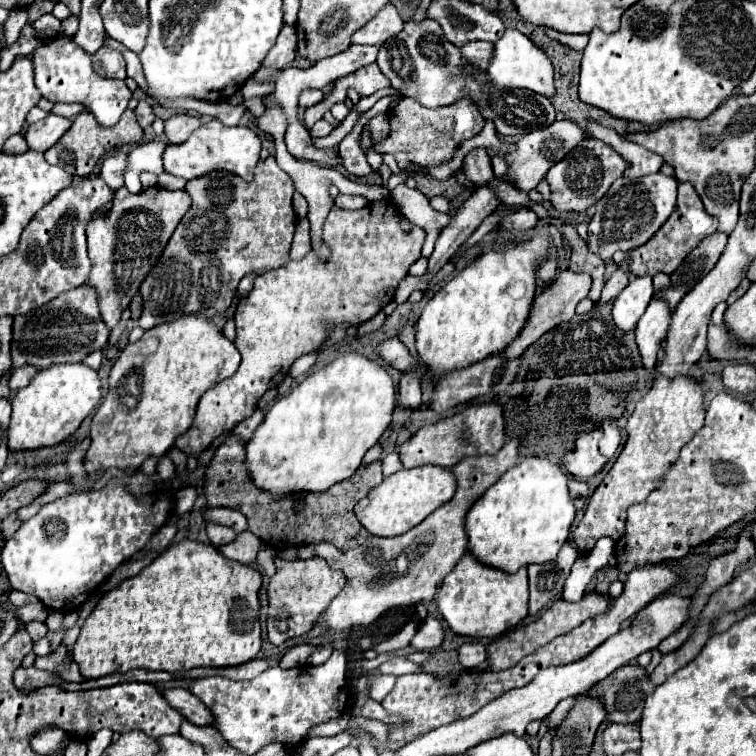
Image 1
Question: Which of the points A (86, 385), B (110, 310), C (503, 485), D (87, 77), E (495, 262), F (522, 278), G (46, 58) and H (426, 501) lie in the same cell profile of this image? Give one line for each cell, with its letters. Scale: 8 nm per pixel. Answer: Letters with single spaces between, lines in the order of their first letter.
A
B
C
D G
E F
H

